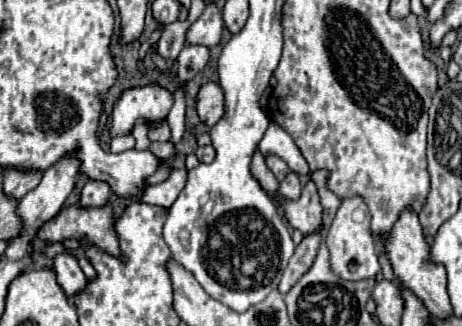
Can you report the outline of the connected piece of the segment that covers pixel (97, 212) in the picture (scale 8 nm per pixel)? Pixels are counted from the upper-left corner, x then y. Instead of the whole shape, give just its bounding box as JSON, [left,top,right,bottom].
[39,205,119,255]

